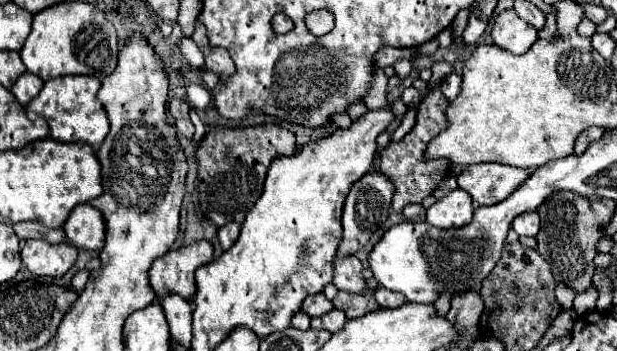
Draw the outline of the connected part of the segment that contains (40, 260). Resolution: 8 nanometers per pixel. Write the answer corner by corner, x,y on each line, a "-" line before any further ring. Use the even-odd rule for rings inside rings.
24,241
22,263
34,275
42,277
62,277
76,261
78,251
68,243
46,243
46,241

